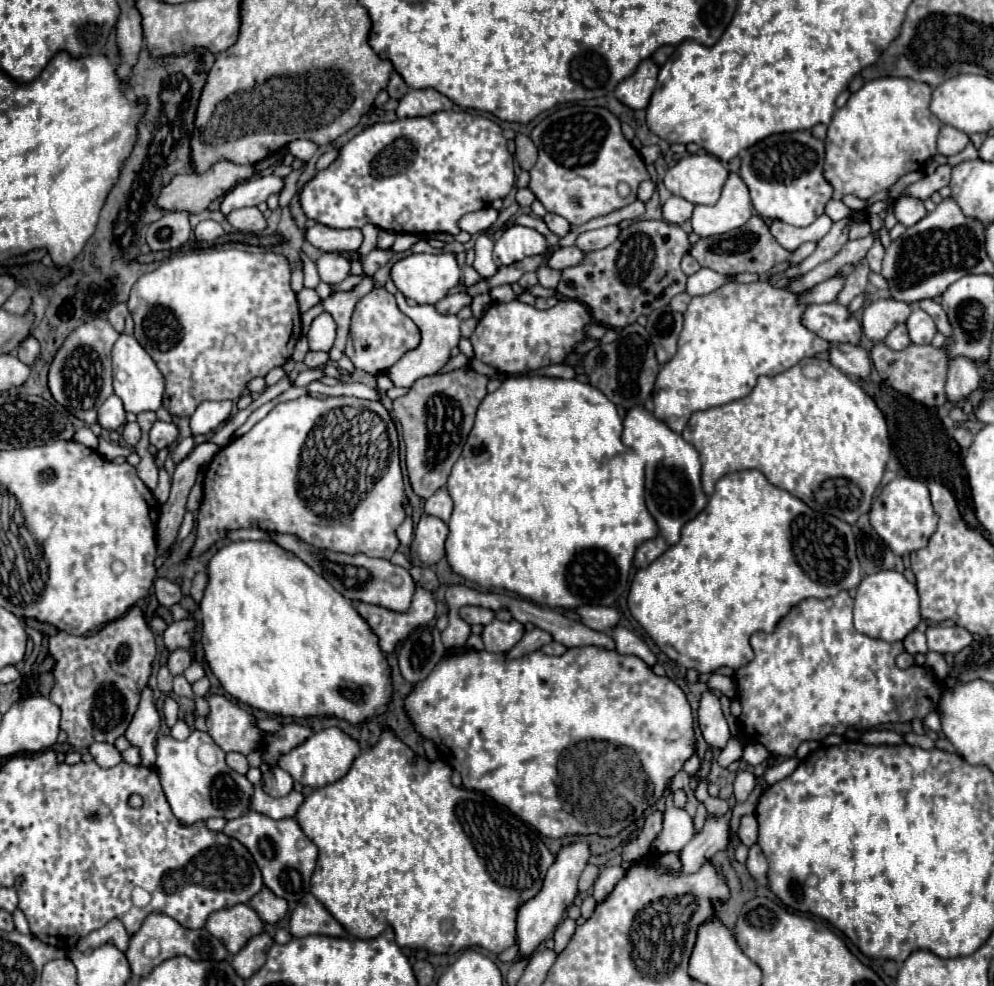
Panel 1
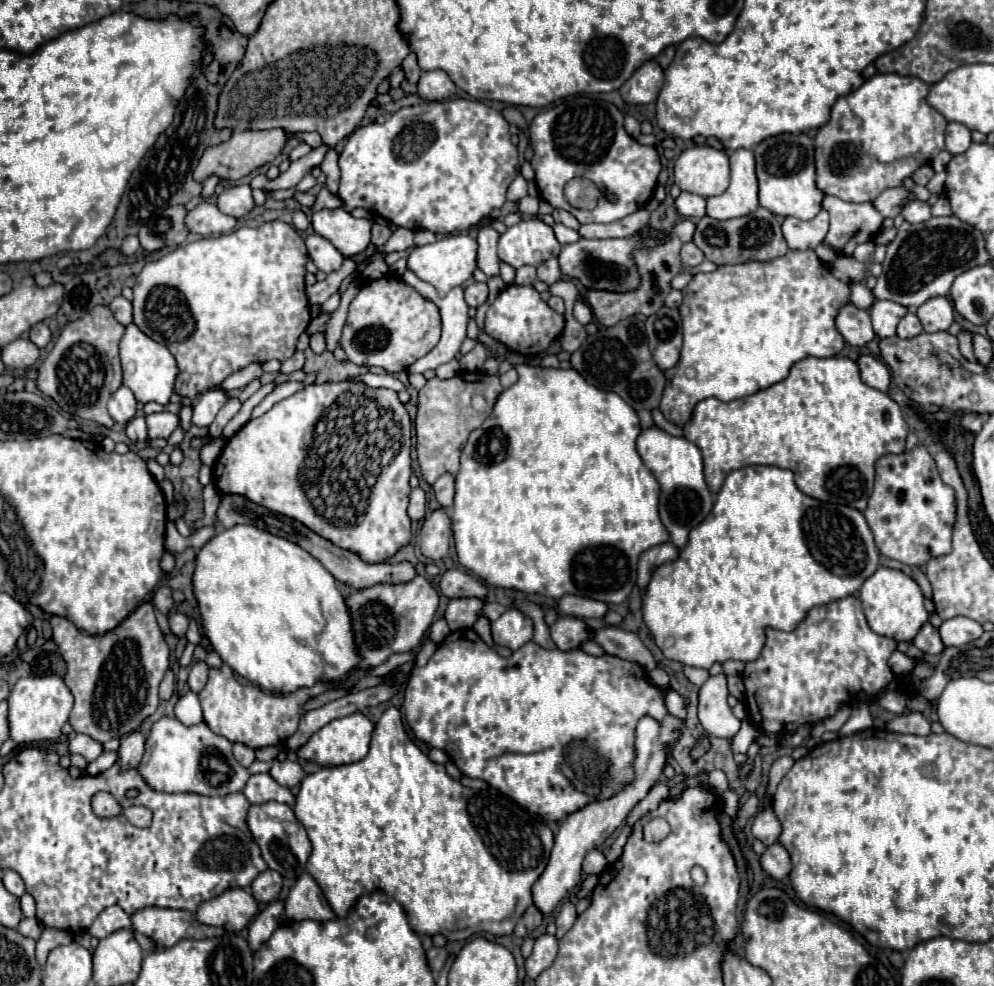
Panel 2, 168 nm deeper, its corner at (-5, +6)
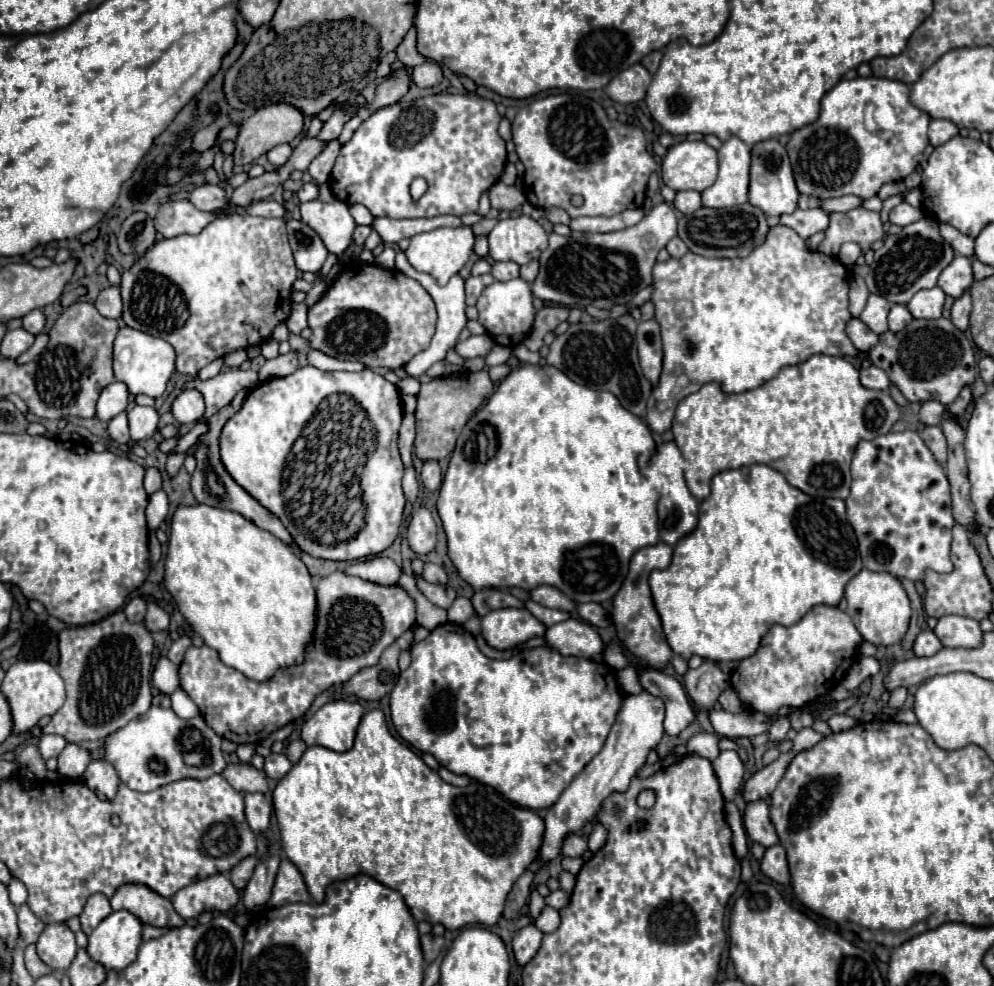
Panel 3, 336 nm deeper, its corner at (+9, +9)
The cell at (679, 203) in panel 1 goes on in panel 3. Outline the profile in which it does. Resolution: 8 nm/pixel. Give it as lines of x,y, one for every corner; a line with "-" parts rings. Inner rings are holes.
688,190
688,192
678,192
674,198
674,206
682,212
682,214
692,214
702,206
702,198
700,192

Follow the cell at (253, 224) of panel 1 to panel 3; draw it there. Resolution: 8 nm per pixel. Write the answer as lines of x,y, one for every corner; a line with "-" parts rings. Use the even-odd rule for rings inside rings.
202,184
198,188
194,188
190,192
190,202
198,208
198,210
204,210
204,212
212,212
212,210
218,210
222,208
228,198
226,198
226,192
222,186
214,186
214,184

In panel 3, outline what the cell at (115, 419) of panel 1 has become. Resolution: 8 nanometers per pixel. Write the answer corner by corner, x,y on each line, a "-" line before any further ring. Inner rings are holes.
112,382
108,384
100,398
98,398
98,406
96,406
96,416
102,422
112,420
116,414
124,412
128,406
128,386
124,382

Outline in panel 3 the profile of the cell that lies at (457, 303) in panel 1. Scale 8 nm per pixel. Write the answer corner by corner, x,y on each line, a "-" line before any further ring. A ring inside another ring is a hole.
482,274
482,276
470,276
466,280
466,304
468,306
474,306
478,296
482,294
482,290
486,286
490,286
494,282
494,278
490,274

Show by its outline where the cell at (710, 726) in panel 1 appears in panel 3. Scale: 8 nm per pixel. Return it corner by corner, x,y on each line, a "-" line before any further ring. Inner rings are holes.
704,660
698,668
688,670
684,674
684,688
690,700
698,708
710,710
716,698
730,686
730,678
716,666
712,660

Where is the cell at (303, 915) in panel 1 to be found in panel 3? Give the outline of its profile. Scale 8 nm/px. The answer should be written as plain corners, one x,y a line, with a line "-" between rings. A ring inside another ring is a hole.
284,858
280,862
268,906
276,908
276,906
290,904
290,902
312,902
312,900
310,900
306,884
302,880
302,874
298,872
298,868
288,858

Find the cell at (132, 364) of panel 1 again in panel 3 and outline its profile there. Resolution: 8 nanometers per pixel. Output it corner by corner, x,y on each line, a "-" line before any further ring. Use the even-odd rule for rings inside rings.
128,326
120,328
114,342
114,376
116,380
128,386
130,394
146,394
152,398
160,398
166,390
170,376
174,374
174,362
176,362
176,352
172,344
168,344
166,340
154,338
146,332

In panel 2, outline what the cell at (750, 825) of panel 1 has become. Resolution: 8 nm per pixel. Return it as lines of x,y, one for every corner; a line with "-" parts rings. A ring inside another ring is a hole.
762,809
756,817
754,817
754,823
752,823
752,835
756,839
760,839
764,845
772,845
778,841
780,837
780,823
774,815
772,809

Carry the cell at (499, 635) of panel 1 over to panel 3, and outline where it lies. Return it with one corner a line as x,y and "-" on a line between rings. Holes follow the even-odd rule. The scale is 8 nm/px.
500,608
482,618
482,636
496,650
514,648
544,634
546,626
524,608

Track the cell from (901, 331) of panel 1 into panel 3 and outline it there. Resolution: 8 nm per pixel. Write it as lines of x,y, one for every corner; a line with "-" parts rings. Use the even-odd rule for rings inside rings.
894,304
894,306
890,308
888,328
890,328
892,332
904,330
910,322
912,322
912,314
910,314
910,310
908,310
904,304

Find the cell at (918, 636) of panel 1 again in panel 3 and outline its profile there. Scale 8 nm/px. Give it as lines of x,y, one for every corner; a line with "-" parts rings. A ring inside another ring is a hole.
922,630
914,642
916,656
934,656
942,648
944,648
942,642
936,638
936,634
932,630

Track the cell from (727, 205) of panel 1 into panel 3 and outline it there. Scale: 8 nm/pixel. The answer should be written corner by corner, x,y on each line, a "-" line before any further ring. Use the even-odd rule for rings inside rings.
732,136
718,150
718,160
718,180
702,192
702,204
708,208
730,208
748,202
750,146

